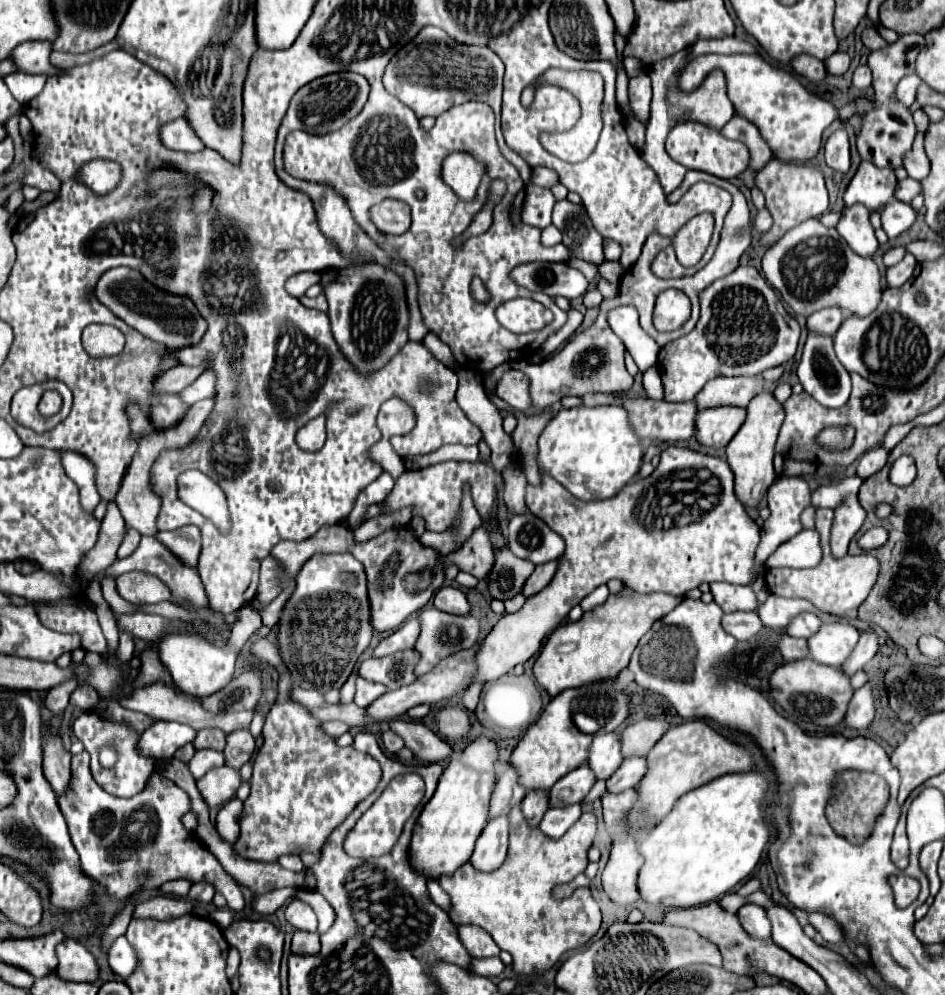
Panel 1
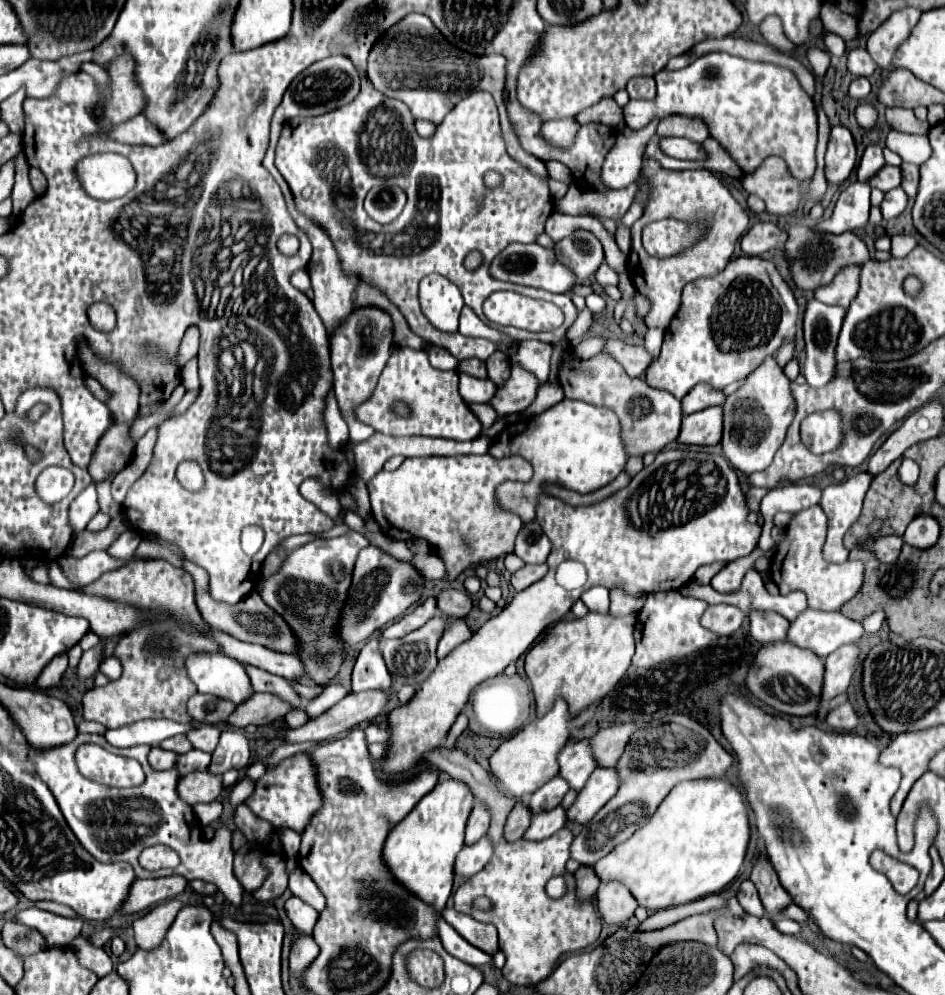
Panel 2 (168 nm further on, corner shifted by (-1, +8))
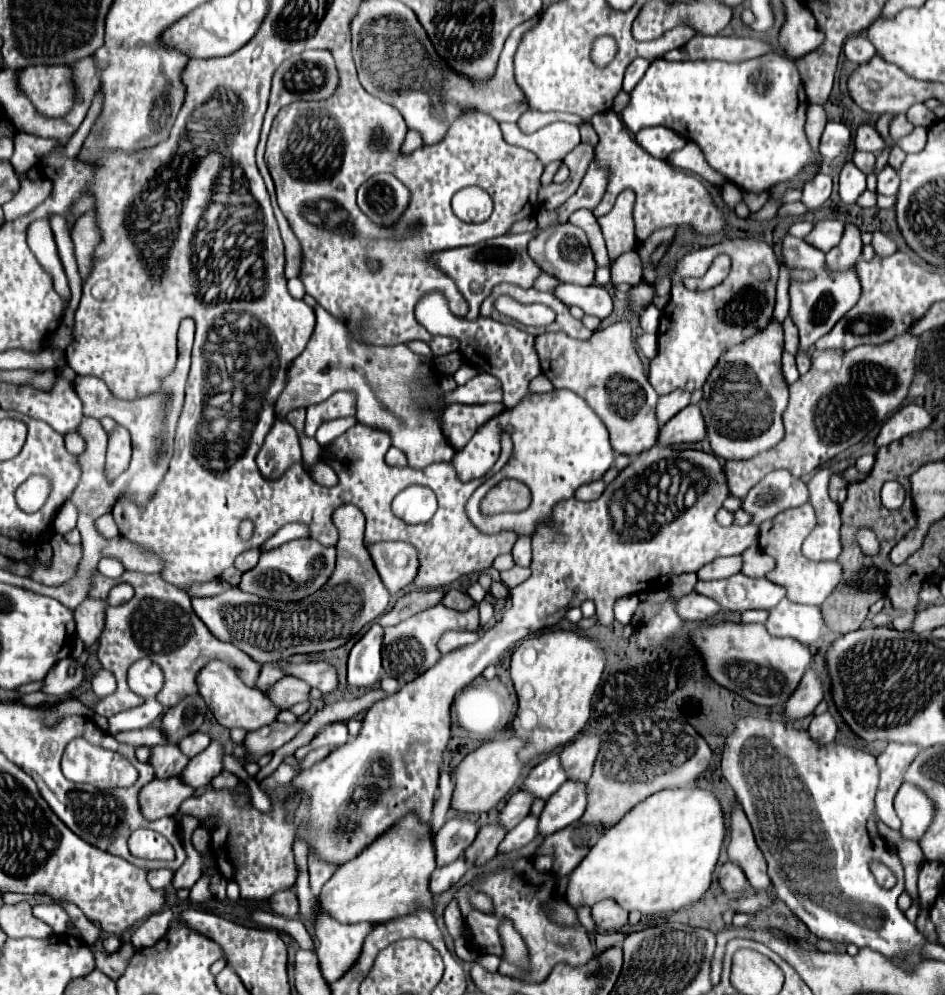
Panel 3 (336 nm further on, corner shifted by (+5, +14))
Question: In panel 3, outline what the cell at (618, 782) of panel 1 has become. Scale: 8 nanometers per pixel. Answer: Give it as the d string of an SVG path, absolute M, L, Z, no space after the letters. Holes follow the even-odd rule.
M566 781L550 799L540 815L540 835L546 837L572 825L586 809L586 783Z

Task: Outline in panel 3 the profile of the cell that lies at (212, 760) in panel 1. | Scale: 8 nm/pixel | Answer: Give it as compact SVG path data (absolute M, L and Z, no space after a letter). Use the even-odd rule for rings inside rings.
M156 745L152 747L152 757L150 757L150 765L156 769L156 777L166 779L172 775L180 775L184 771L184 767L188 765L188 757L180 751L178 745Z

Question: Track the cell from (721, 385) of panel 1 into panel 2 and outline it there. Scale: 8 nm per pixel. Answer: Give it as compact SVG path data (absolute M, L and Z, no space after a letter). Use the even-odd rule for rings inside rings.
M700 383L682 399L682 415L690 415L690 413L696 413L712 405L720 405L720 403L724 403L722 391L712 391L706 383Z

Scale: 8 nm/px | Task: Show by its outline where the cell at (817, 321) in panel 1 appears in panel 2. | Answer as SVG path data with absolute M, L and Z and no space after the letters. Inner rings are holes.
M848 265L842 271L838 271L836 277L828 285L818 287L814 297L828 305L848 307L850 301L856 297L858 287L860 287L860 267Z

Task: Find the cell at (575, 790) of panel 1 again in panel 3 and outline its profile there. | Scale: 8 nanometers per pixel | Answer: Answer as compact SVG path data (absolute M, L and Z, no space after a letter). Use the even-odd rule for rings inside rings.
M522 789L516 791L500 813L500 823L504 825L504 829L510 831L512 827L516 827L530 813L532 803L534 803L534 795L530 795L530 791L522 791Z

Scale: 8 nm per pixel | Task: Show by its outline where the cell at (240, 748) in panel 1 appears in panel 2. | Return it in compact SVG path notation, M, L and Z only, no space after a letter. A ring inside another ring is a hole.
M224 729L220 735L220 743L212 753L212 761L208 771L212 775L222 775L230 769L244 769L250 761L248 739L242 729Z

